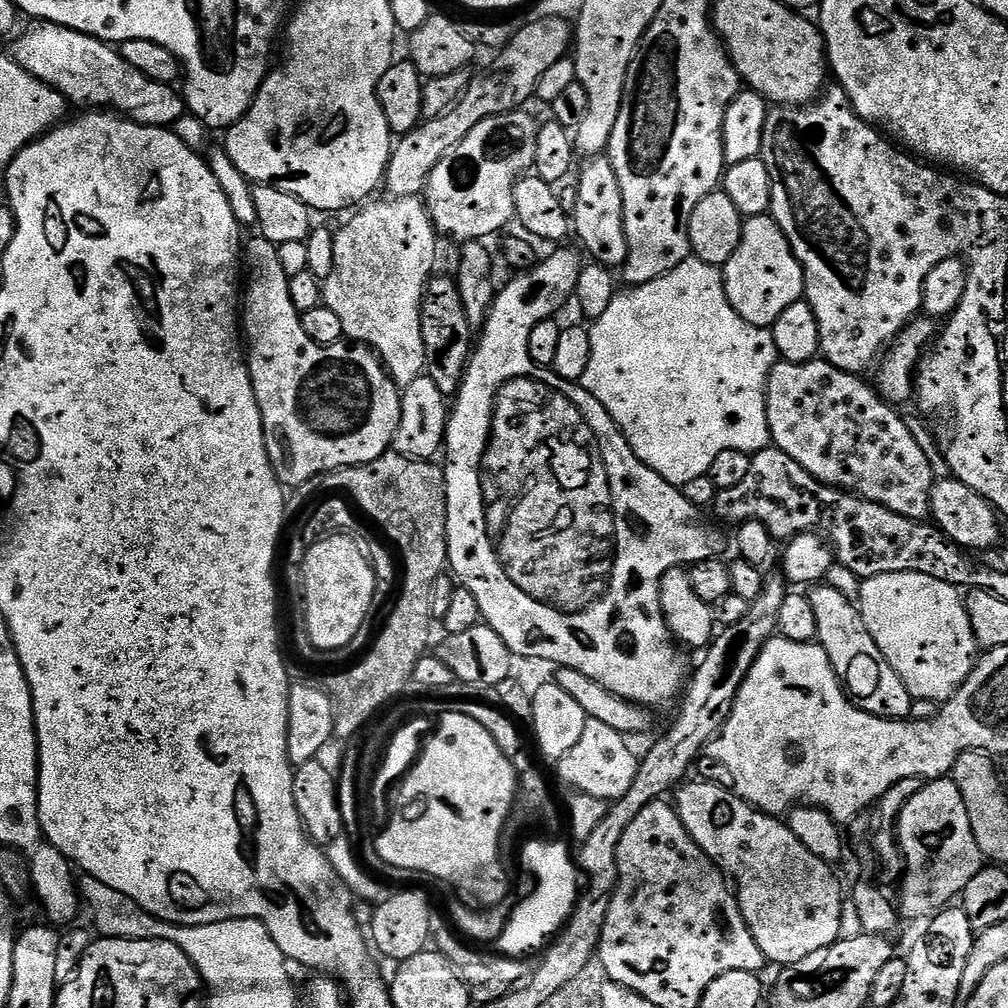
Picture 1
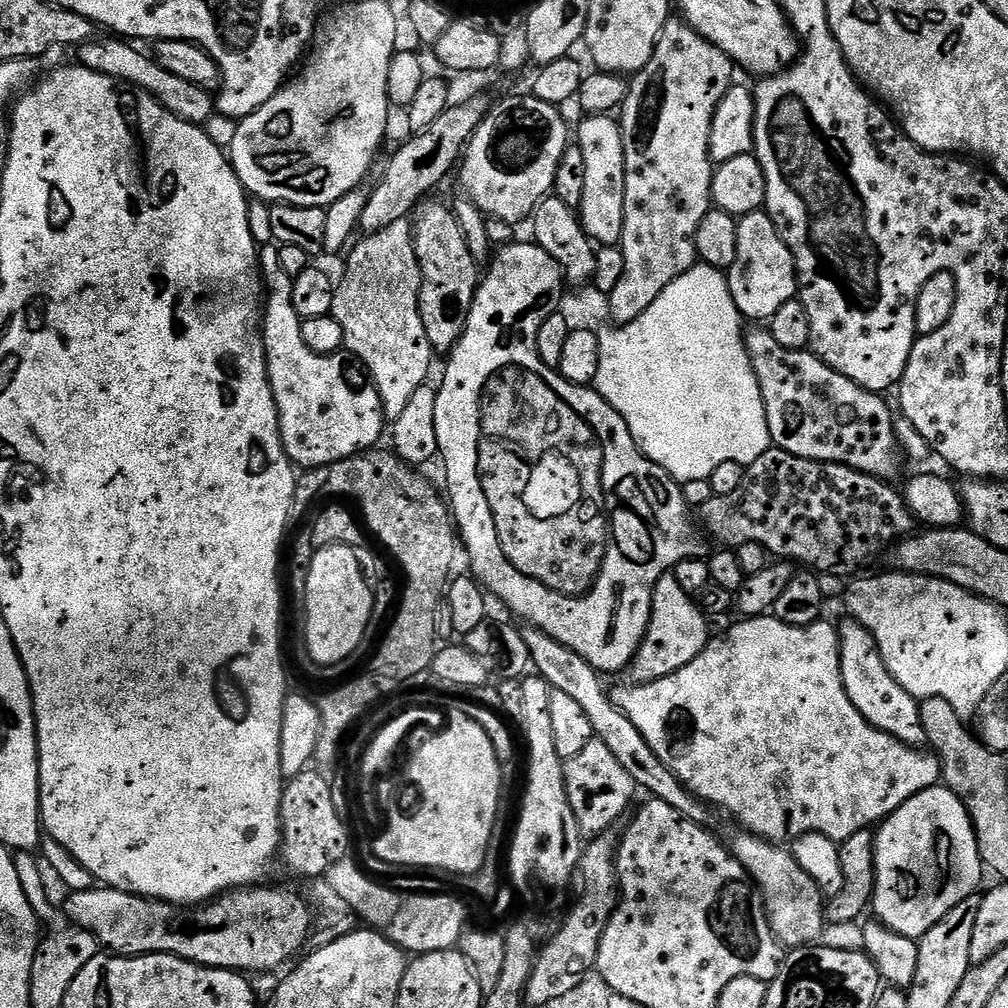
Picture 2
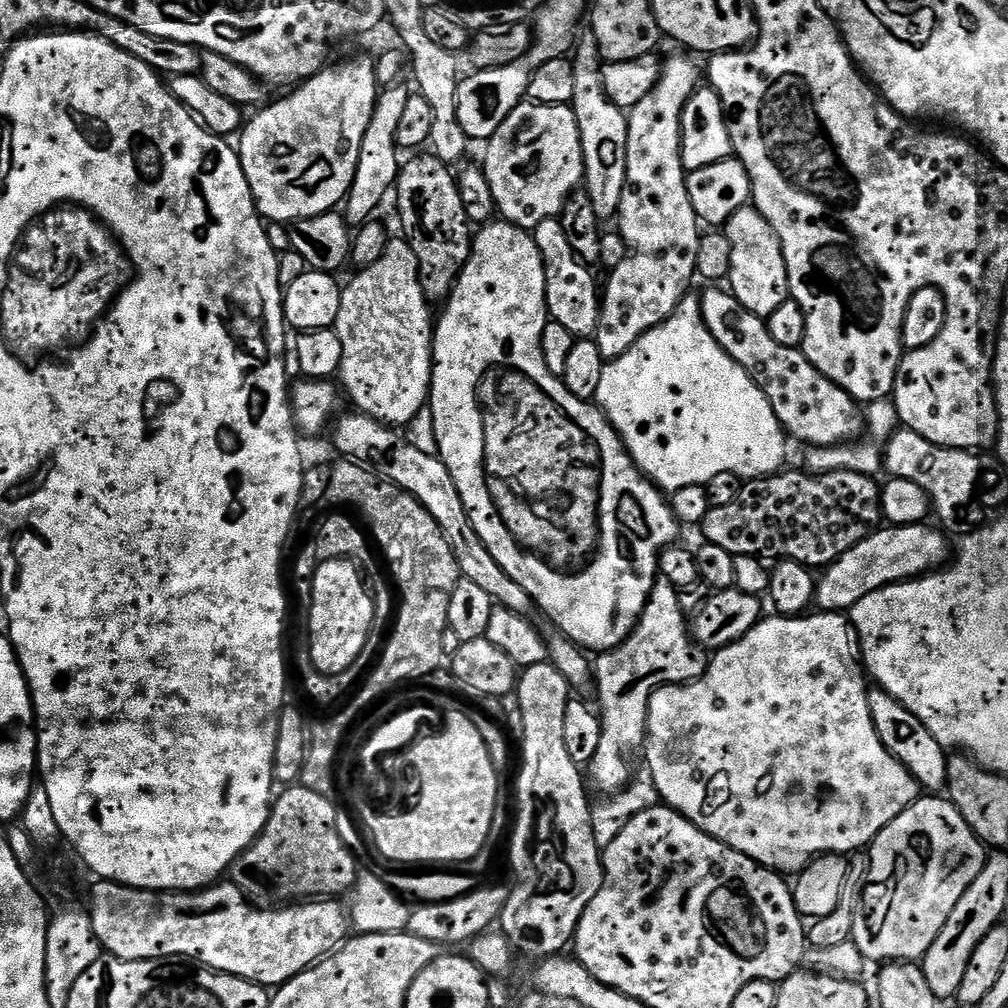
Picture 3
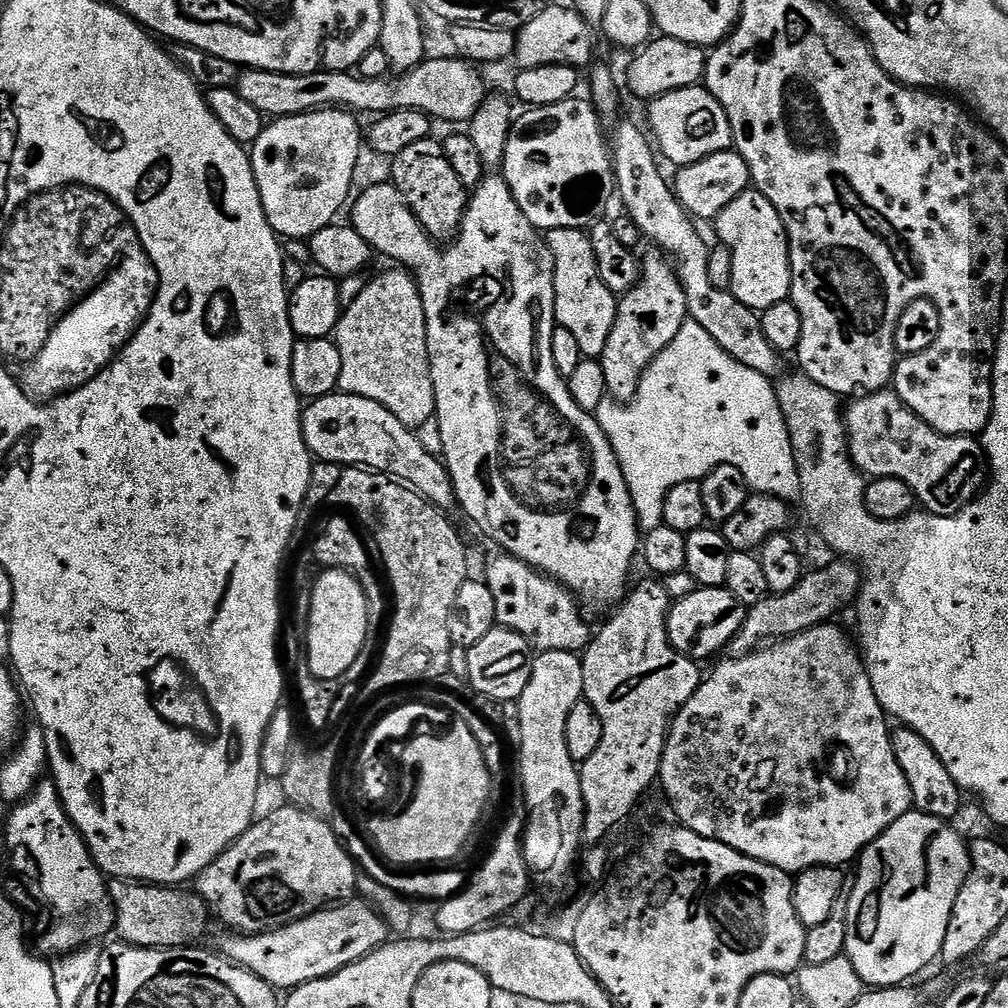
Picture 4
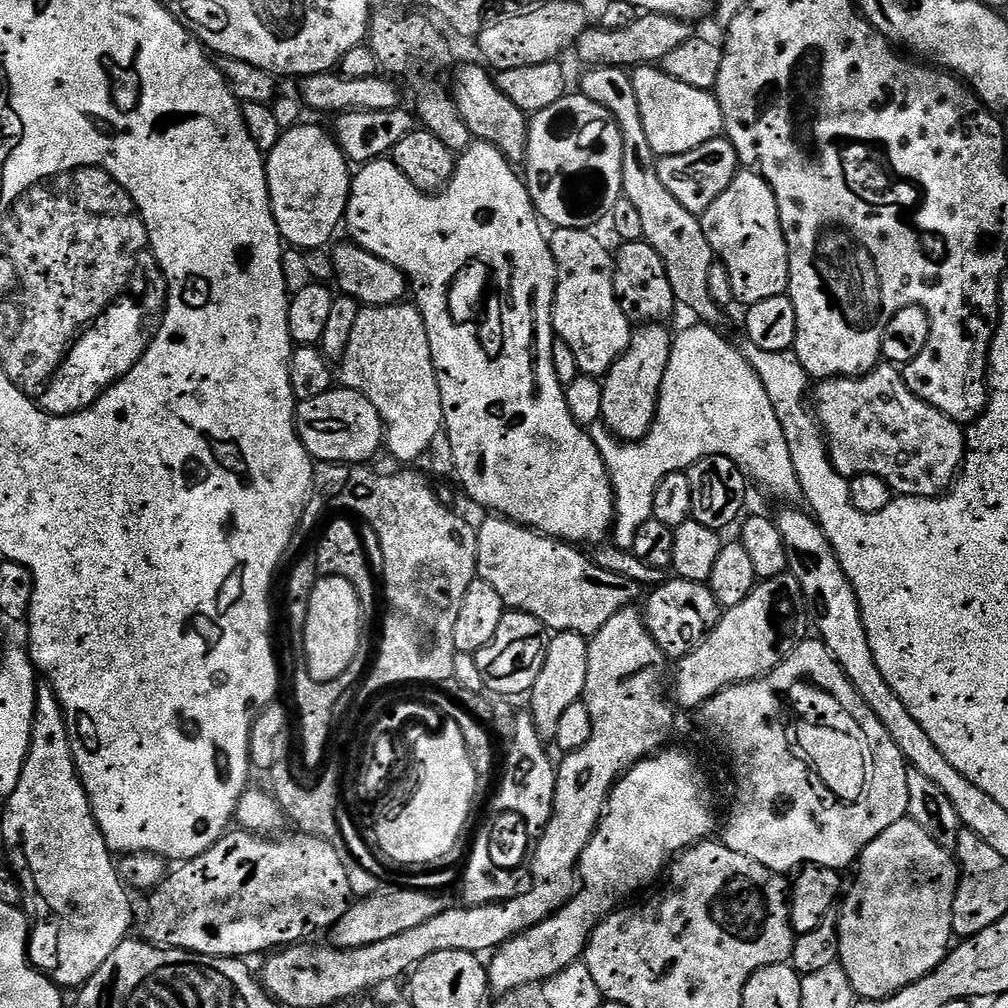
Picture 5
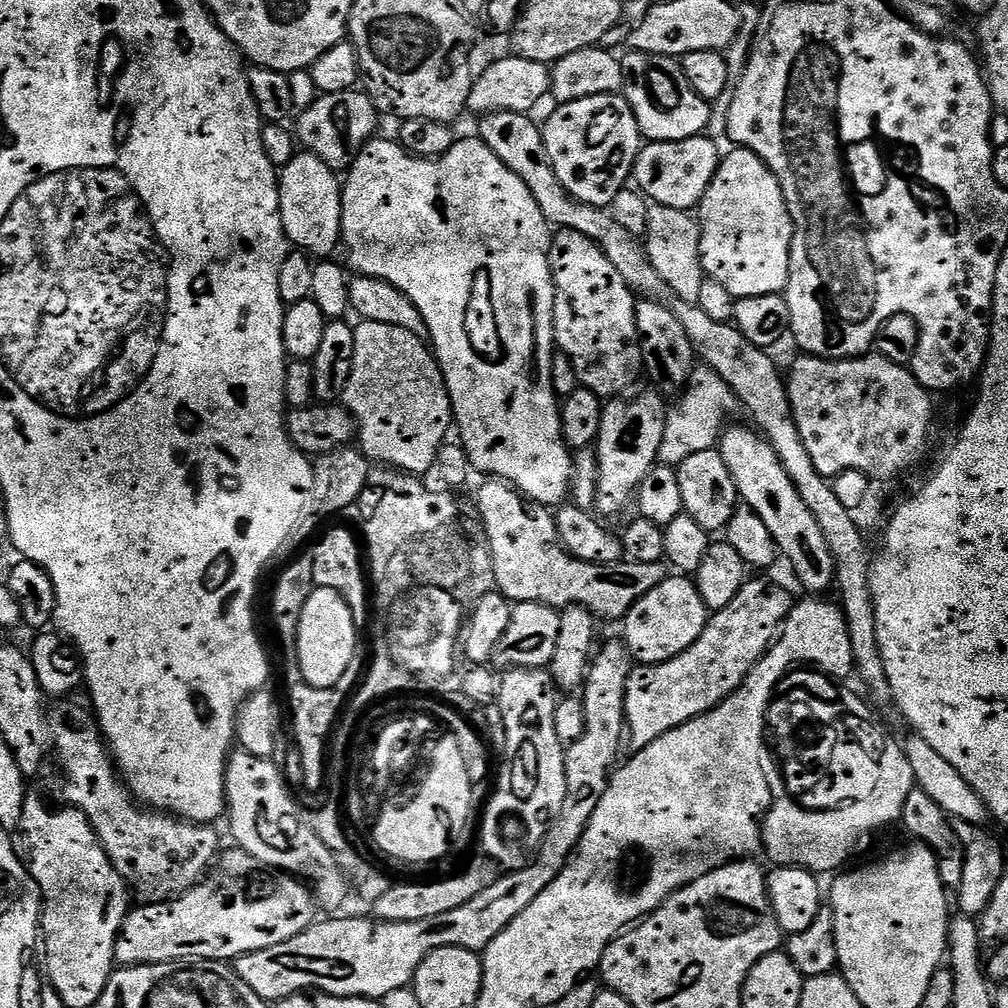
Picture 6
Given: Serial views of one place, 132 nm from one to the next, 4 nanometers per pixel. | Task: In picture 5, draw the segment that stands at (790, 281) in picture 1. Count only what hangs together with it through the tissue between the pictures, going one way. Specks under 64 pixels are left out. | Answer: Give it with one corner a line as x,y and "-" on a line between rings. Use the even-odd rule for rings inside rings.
741,170
734,182
700,216
700,225
710,242
715,259
726,266
732,295
744,306
762,298
782,296
788,290
788,243
782,234
778,202
772,187
755,170

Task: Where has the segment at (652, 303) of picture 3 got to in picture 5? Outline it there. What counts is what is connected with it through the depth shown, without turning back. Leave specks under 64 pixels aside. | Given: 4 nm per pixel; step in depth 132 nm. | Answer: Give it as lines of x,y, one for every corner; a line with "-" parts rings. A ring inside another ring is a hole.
663,323
646,324
637,327
632,333
632,341
628,344
628,349
624,351
618,362
610,371
602,377
604,389
602,390
602,424
607,431
612,432
619,440
631,442
641,440
650,430
650,426
656,417
656,407
660,401
660,387
662,378
666,374
666,366
670,362
672,353
673,333
667,332

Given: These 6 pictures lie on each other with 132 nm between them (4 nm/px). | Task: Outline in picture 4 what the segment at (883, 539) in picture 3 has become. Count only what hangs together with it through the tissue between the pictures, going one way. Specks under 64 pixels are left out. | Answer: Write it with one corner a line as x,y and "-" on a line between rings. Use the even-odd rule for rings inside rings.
844,558
833,561
833,564
828,564
817,572
805,571
800,581
790,590
769,594
762,602
751,605
738,634
728,643
727,655
734,657
755,653
765,642
785,640
787,636
796,636
807,628
831,621
840,604
851,605
857,599
862,583
861,569

